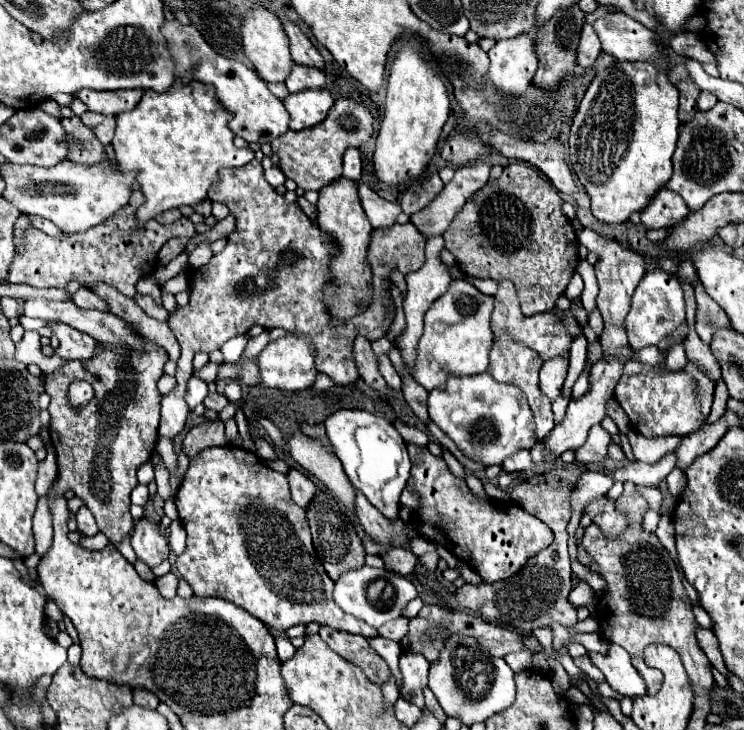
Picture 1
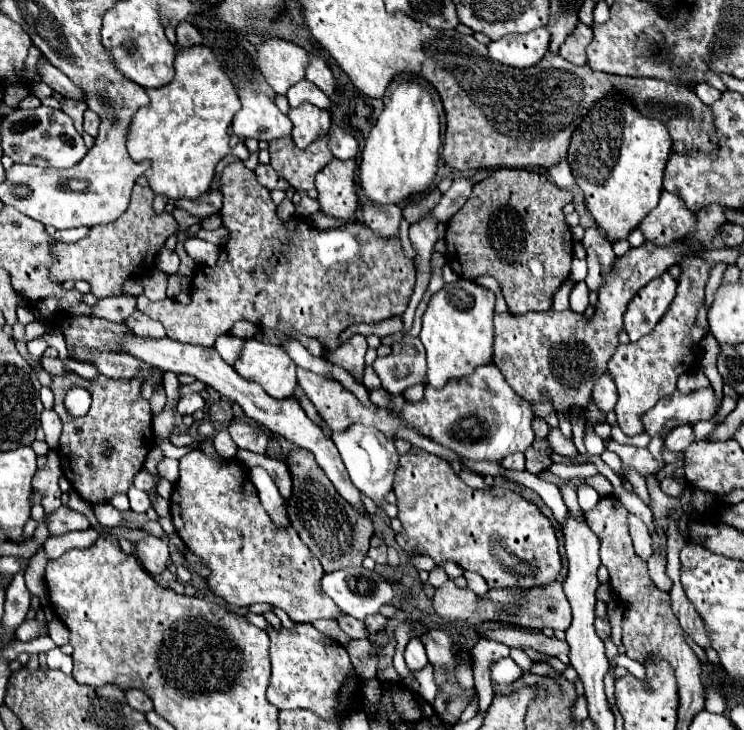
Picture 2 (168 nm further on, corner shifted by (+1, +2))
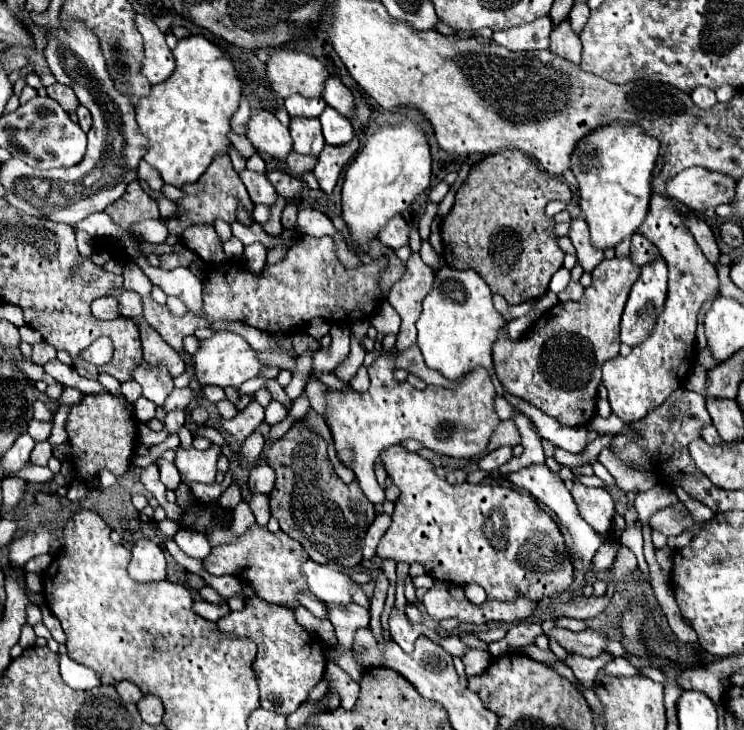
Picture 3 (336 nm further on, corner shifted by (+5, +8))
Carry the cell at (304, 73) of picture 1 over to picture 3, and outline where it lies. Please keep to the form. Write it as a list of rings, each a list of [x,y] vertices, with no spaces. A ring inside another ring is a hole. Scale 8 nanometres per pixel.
[[[289,96],[285,100],[285,108],[291,118],[319,118],[319,114],[323,112],[325,106],[327,104],[323,98],[307,100],[303,96]]]

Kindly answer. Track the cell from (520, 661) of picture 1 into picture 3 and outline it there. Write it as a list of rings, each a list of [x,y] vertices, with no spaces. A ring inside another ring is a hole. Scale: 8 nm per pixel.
[[[445,636],[445,638],[439,638],[437,640],[437,644],[443,648],[443,650],[447,650],[451,656],[463,656],[465,654],[465,644],[457,638],[457,636]]]

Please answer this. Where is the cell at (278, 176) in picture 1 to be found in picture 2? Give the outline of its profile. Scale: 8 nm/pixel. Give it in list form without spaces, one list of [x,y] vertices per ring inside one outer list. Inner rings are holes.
[[[259,164],[255,168],[255,174],[257,174],[257,180],[259,184],[263,184],[265,188],[269,190],[287,190],[289,188],[289,182],[285,178],[281,178],[269,164]]]

